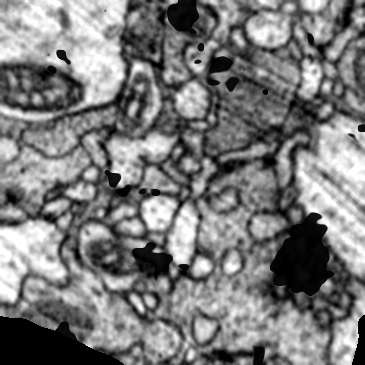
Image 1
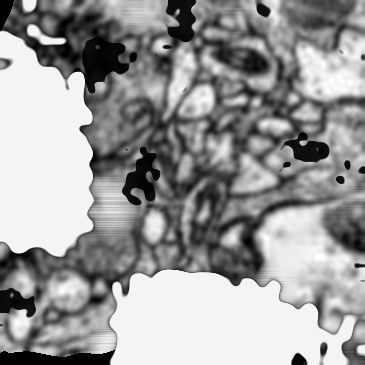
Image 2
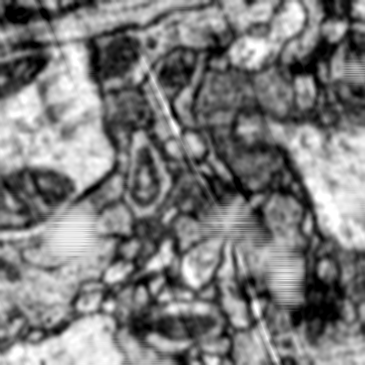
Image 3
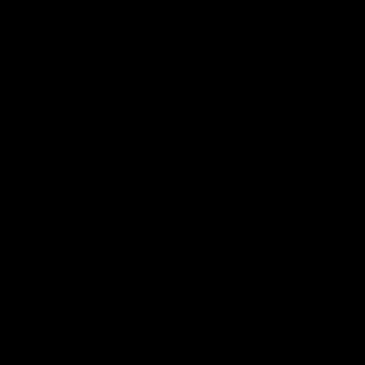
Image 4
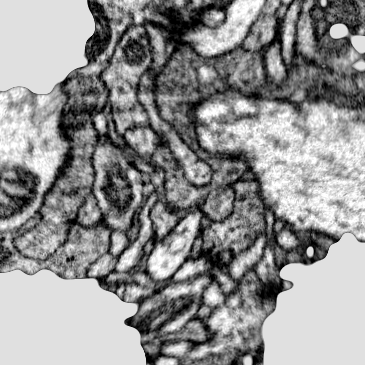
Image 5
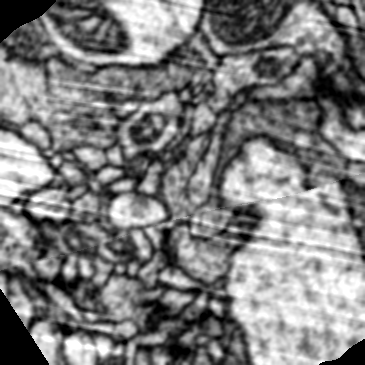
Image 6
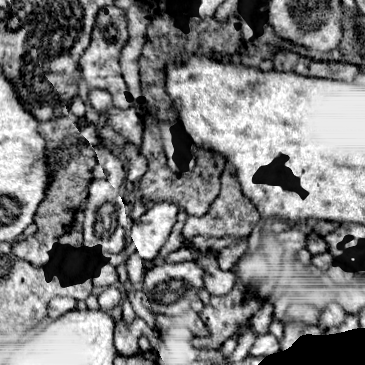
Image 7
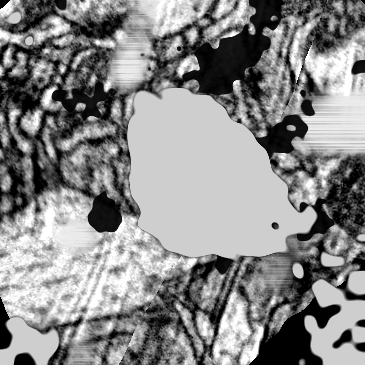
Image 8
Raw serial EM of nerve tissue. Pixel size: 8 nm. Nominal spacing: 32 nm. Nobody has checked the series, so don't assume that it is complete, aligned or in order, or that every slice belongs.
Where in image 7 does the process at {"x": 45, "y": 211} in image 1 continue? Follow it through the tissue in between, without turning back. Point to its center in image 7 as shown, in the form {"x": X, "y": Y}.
{"x": 58, "y": 306}

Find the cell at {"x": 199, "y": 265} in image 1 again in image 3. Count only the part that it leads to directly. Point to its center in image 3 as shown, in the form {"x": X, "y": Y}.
{"x": 257, "y": 307}

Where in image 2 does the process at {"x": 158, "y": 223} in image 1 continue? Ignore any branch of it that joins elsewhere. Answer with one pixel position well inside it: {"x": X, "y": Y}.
{"x": 198, "y": 103}

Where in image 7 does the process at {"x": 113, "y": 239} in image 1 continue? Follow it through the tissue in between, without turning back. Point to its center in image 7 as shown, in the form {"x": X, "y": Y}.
{"x": 169, "y": 289}

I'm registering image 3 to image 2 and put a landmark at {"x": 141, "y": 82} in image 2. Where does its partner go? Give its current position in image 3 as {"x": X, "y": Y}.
{"x": 261, "y": 267}

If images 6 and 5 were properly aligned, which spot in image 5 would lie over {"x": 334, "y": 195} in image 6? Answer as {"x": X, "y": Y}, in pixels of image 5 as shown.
{"x": 260, "y": 105}

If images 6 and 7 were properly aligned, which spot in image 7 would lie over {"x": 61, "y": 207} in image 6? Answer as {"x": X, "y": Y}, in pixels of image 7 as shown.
{"x": 135, "y": 324}

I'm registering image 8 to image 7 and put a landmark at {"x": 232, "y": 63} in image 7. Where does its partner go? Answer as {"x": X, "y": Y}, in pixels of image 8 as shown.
{"x": 185, "y": 269}

